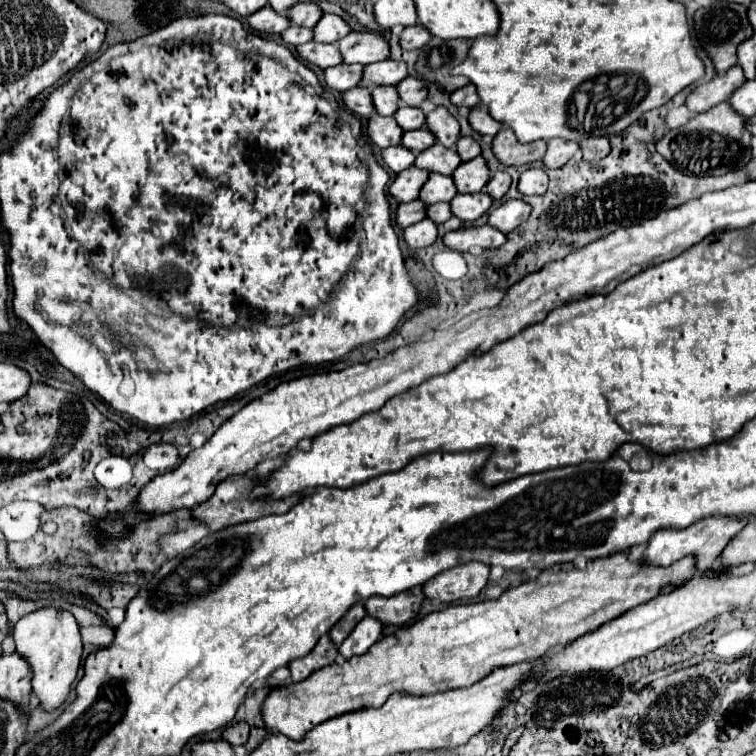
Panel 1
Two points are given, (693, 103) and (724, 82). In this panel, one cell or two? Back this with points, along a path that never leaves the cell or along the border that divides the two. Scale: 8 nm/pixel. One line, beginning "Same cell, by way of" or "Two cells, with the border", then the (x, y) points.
Same cell, by way of (709, 92)

